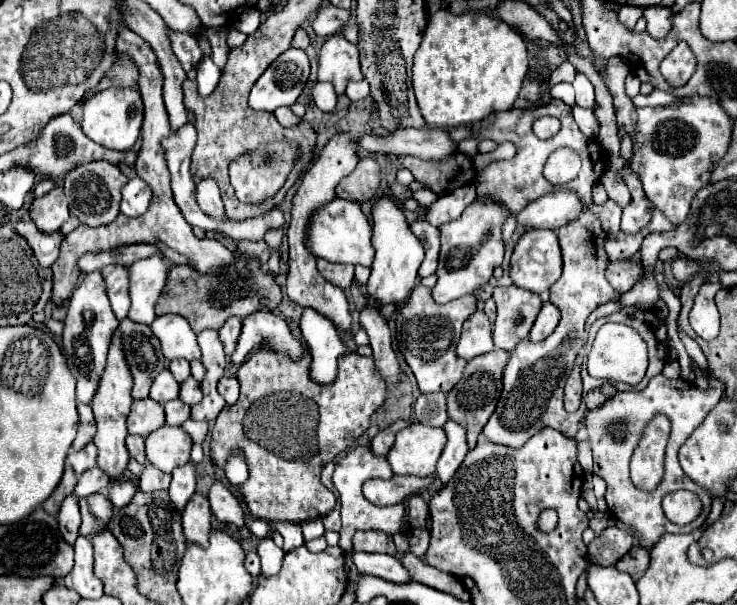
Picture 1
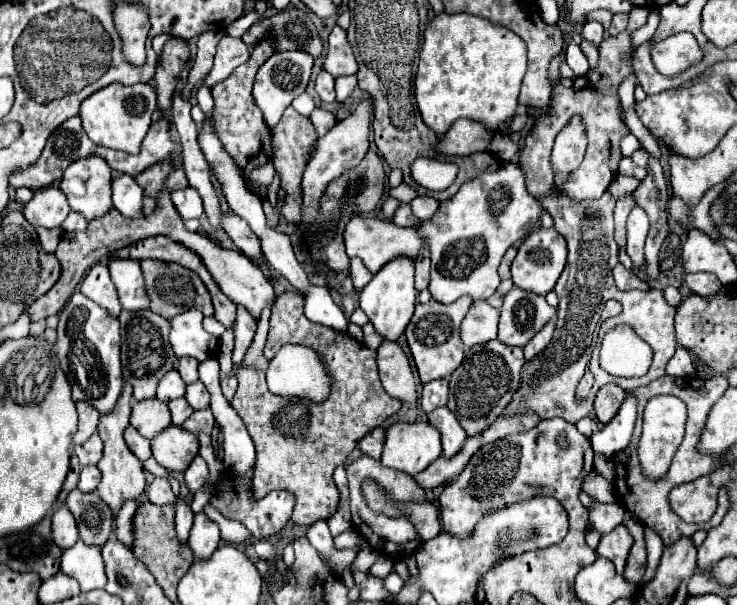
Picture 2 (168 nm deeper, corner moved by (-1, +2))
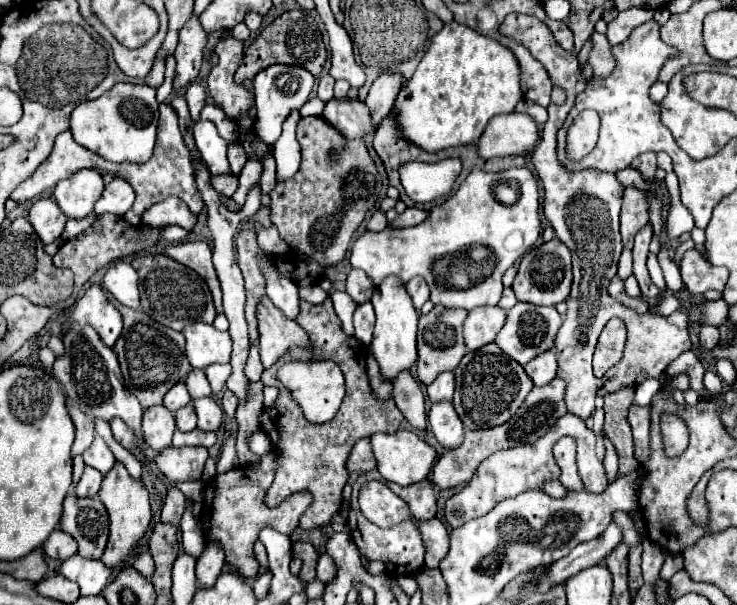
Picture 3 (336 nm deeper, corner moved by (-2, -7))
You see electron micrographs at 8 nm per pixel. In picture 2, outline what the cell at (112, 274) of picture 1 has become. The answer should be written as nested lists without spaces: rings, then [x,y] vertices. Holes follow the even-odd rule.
[[[97,263],[91,267],[91,271],[81,283],[81,293],[91,301],[95,301],[97,305],[101,305],[105,311],[109,311],[109,315],[117,317],[121,313],[121,303],[117,299],[115,285],[111,283],[107,265]]]

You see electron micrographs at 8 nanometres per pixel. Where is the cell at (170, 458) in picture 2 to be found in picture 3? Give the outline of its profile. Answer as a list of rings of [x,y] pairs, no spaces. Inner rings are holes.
[[[168,446],[160,450],[160,454],[156,456],[156,466],[172,482],[182,482],[182,478],[198,480],[202,476],[206,458],[208,458],[206,448]]]

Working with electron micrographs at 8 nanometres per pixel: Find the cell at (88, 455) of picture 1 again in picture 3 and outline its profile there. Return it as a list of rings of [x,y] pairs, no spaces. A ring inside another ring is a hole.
[[[96,436],[96,440],[94,440],[92,446],[82,454],[82,458],[84,458],[84,464],[86,464],[86,466],[92,466],[92,468],[100,470],[102,474],[106,474],[106,472],[114,466],[114,462],[116,462],[114,454],[108,450],[106,442],[104,442],[100,436]]]

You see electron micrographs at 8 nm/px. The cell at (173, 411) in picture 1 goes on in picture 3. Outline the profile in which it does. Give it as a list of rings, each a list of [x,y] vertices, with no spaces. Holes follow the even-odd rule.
[[[192,404],[180,408],[174,416],[176,416],[176,426],[178,426],[178,430],[190,432],[190,430],[196,428],[196,414],[194,414],[194,406],[192,406]]]

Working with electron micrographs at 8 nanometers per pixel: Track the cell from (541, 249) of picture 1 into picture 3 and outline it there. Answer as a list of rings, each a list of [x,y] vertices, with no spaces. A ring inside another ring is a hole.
[[[554,238],[524,254],[512,290],[520,302],[530,302],[536,306],[556,306],[558,302],[564,302],[568,298],[570,284],[572,284],[570,250],[558,238]]]

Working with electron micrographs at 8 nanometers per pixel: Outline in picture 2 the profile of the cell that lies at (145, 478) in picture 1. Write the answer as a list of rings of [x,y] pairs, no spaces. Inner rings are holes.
[[[157,477],[149,487],[147,487],[147,497],[151,503],[155,505],[175,505],[177,497],[175,493],[171,491],[171,485],[167,479],[161,479]]]

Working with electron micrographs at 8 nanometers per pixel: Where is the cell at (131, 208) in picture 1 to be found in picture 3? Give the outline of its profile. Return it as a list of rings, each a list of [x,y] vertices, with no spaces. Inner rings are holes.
[[[114,178],[110,184],[106,184],[102,198],[96,202],[94,212],[100,214],[116,214],[116,216],[124,216],[134,204],[134,190],[132,186],[122,180],[122,178]]]

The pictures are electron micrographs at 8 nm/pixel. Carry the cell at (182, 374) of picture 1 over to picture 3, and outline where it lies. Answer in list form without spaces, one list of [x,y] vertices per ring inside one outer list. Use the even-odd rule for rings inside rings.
[[[192,370],[186,378],[186,388],[190,392],[190,396],[196,400],[196,398],[202,398],[202,396],[212,396],[210,392],[210,384],[206,380],[206,374],[204,370]]]

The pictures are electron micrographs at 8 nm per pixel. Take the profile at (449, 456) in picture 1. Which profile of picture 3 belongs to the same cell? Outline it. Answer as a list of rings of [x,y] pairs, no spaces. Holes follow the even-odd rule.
[[[432,404],[430,412],[428,412],[428,422],[430,422],[430,430],[434,432],[436,440],[446,448],[458,448],[464,440],[464,426],[462,420],[458,418],[458,414],[454,412],[452,404]]]

